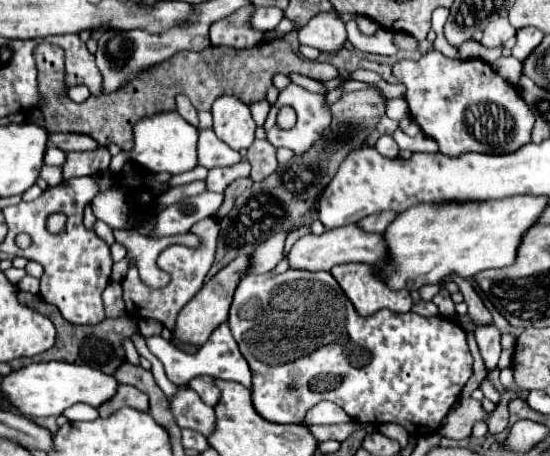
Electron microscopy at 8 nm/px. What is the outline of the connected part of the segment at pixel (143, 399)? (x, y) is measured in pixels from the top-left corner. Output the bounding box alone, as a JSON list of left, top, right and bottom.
[98,385,148,417]

